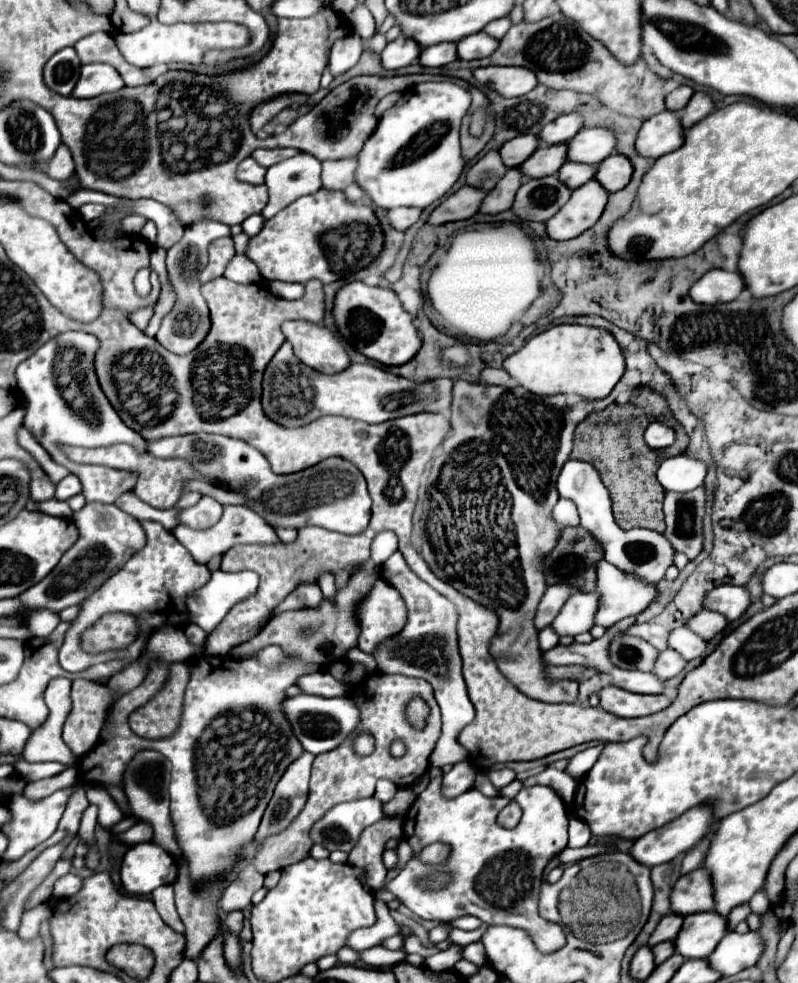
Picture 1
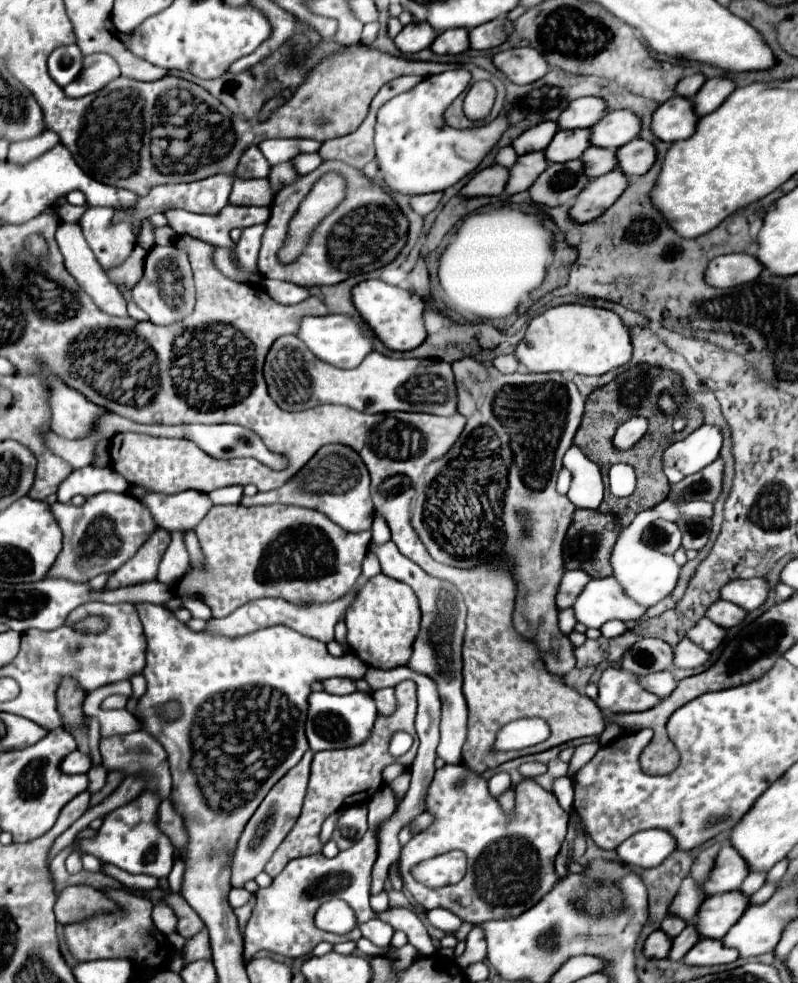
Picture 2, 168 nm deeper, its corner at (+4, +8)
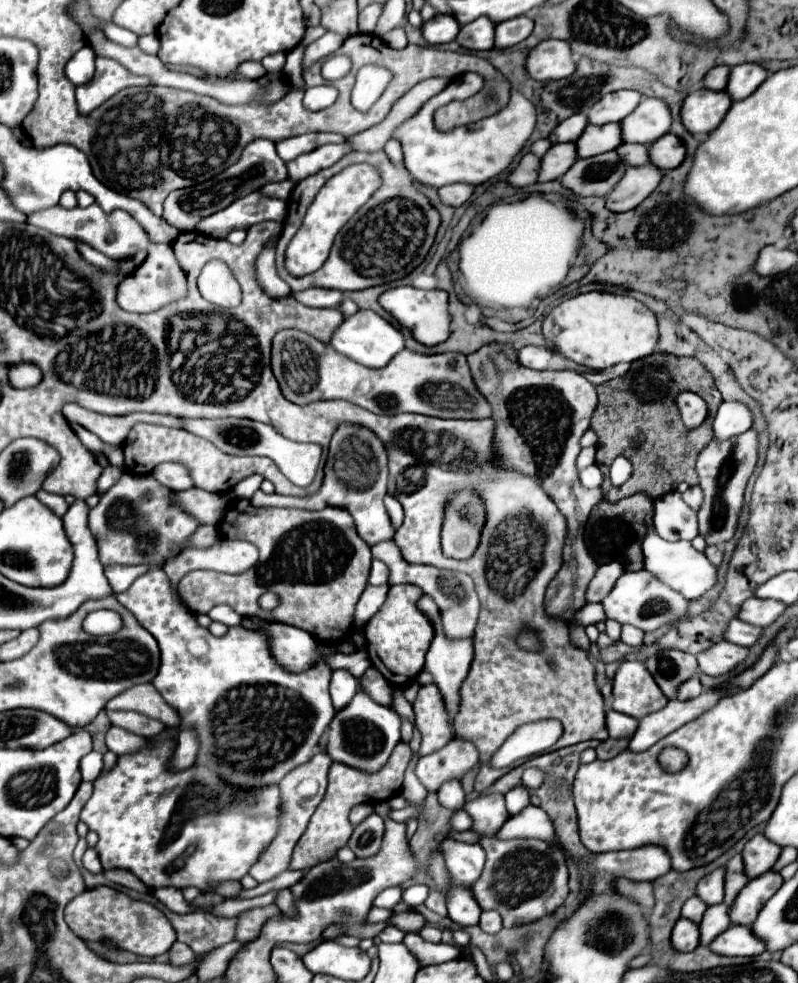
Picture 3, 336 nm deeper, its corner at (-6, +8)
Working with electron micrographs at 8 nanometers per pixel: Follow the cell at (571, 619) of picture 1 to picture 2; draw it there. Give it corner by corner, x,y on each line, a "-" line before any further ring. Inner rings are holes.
614,577
592,579
590,585
580,593
578,601
572,607
576,611
576,619
586,627
600,629
606,621
636,621
640,619
648,607
638,605
630,599
620,583

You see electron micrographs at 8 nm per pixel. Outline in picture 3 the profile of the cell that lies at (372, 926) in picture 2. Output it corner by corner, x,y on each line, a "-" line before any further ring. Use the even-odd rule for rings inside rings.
388,925
378,937
380,937
380,941
382,943
400,943
402,939
404,939
404,931
400,931
398,927
392,927
392,925

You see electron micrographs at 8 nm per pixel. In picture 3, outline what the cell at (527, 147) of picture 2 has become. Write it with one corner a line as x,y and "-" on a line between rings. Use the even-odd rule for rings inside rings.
576,113
572,117
568,117
566,121
562,121
552,133
550,133
550,143
564,143
564,141
576,141
580,137
580,133
584,131
584,127
588,125
586,115

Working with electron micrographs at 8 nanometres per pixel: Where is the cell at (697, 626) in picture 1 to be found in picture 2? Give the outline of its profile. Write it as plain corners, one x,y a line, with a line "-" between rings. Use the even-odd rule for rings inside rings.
722,599
716,601
716,603
708,609
708,613
706,613
706,617
714,619
714,623
718,623
718,625
722,625
722,627
726,627
726,629
730,629
730,627
742,623
742,621
746,619
746,615
748,615
746,609
742,609
742,607
734,605
734,603
730,603
730,601
722,601

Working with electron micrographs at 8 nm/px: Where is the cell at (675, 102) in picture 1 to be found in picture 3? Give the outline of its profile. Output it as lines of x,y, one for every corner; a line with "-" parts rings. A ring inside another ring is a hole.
724,65
710,69
710,73
704,75
702,85
704,85
706,89
712,89
712,91
722,91
722,89
726,87
726,81
728,81
728,71
730,71
730,69
724,67

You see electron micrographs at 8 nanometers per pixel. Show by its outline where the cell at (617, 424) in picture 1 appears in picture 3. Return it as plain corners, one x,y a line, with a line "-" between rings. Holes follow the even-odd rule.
652,353
644,359
638,359
632,363
630,371
626,377
622,379
612,379
612,381
606,381
602,385
596,387
598,389
598,407
592,415
592,421
590,421
590,429
596,431
598,435
598,443
596,443
596,465
600,467
600,471
604,473
604,485
602,485
602,491
604,491
604,501
608,503
616,503
620,499
626,499
634,493
646,493
650,499
660,499
662,495
666,495
668,491
676,491
676,485
686,481
688,485
698,485
698,475
696,475
696,469
694,469
694,463
696,463
696,457
698,453
708,445
708,441
712,439
712,421
714,421
714,415
722,403
722,397
718,393
718,389
714,387
712,383
712,377
710,373
704,369
704,365
692,357
672,357
672,355
666,355
666,353
-
682,389
688,389
688,391
694,391
696,395
700,395
706,405
708,405
708,417
706,421
698,427
698,429
686,429
680,421
680,415
678,415
678,409
674,405
674,397
678,391
-
642,433
646,435
644,439
644,447
640,451
634,451
630,449
630,443
632,439
-
618,455
624,455
632,467
634,467
634,473
630,477
630,481
626,481
624,485
616,487
612,485
610,481
610,465
612,461
618,457

